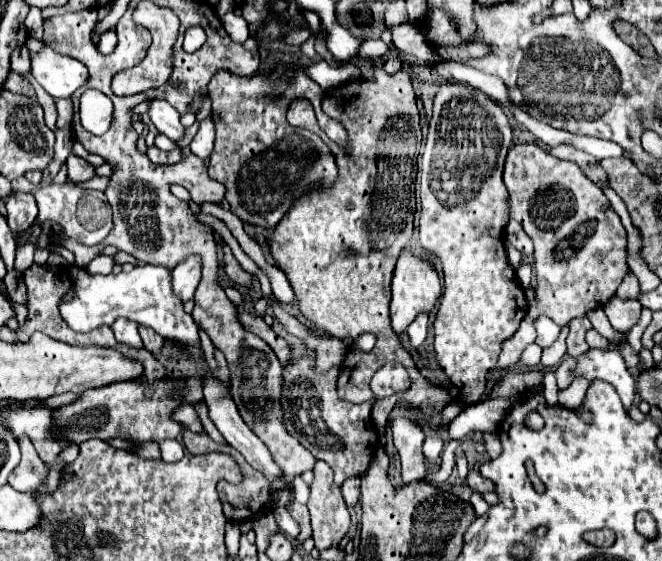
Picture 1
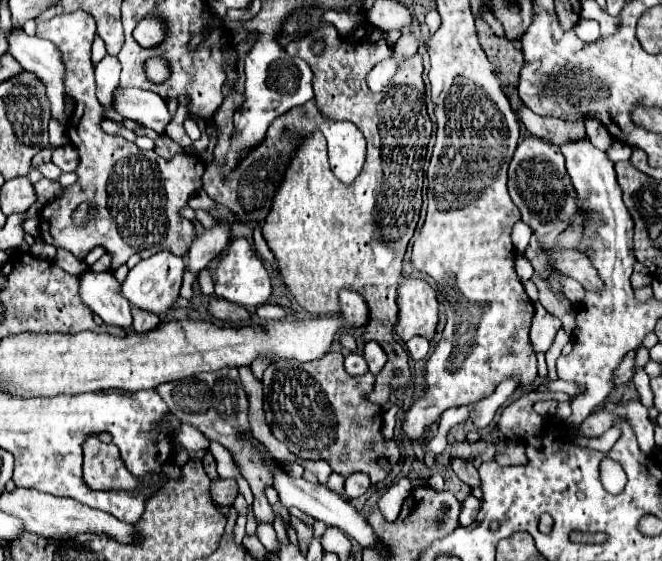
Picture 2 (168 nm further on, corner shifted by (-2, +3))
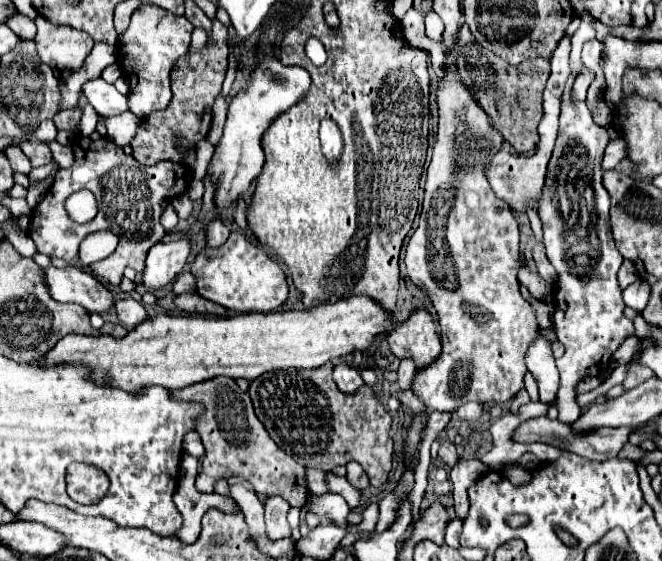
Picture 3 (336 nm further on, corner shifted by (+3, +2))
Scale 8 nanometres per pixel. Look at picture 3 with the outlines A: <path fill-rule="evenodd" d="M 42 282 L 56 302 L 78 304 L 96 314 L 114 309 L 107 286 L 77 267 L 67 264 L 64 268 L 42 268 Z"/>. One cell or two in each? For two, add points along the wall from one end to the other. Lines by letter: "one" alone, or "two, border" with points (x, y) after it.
A: one

